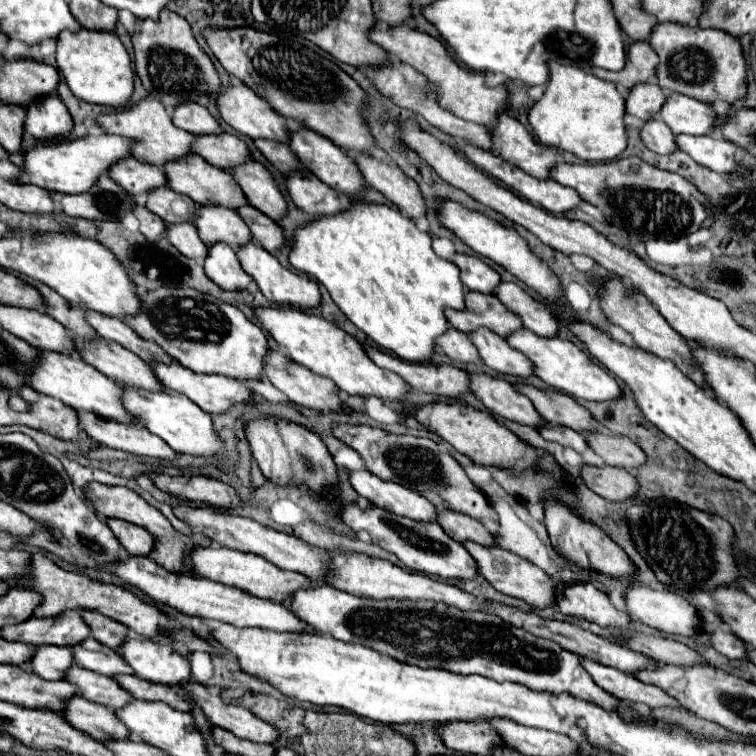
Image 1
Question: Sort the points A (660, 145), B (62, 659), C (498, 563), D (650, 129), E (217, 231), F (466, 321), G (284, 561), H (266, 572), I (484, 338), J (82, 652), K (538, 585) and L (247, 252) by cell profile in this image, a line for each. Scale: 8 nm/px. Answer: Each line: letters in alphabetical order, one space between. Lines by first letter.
A D
B
C K
E
F
G
H
I
J
L

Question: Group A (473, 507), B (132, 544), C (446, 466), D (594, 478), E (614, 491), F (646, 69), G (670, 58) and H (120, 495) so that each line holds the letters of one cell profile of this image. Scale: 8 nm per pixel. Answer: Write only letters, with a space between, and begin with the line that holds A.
A C
B
D E
F
G
H

